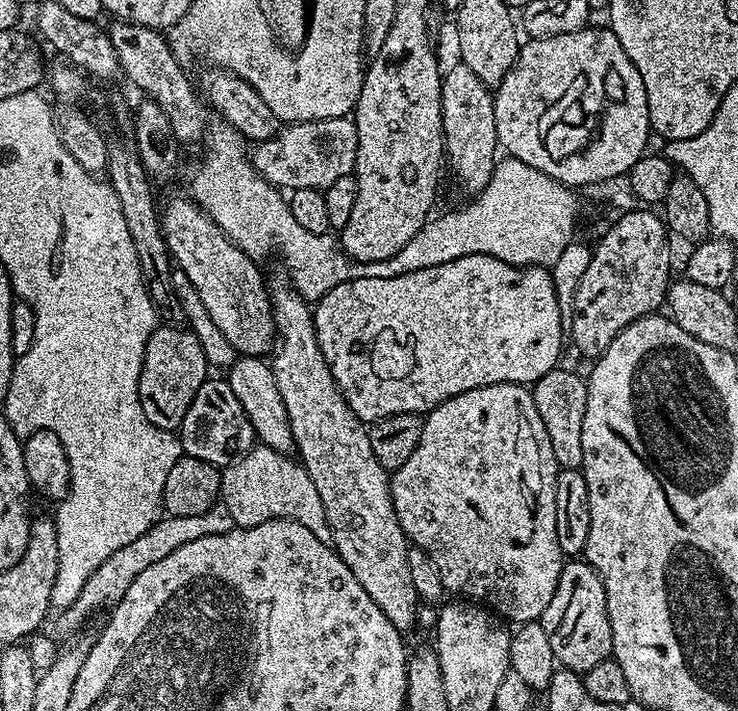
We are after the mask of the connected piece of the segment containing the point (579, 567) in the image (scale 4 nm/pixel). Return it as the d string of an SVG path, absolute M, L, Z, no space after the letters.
M572 558L565 563L558 586L554 586L554 598L550 598L550 606L546 606L538 622L546 630L546 638L550 638L550 650L554 650L554 658L561 668L583 674L612 655L606 590L594 566L590 566L583 558Z

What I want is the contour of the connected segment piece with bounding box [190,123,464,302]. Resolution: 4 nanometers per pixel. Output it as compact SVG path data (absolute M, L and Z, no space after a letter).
M221 123L219 127L207 133L208 149L205 150L204 161L192 180L191 199L208 213L209 218L246 255L261 258L260 256L277 252L288 267L287 279L291 287L304 300L321 300L330 290L334 290L334 286L342 282L358 278L394 278L452 260L452 244L456 244L456 240L452 240L452 228L456 228L456 224L464 224L464 220L460 220L460 215L455 210L449 210L445 216L437 215L429 219L424 228L418 230L418 234L414 234L414 238L410 238L410 242L406 242L402 250L398 250L398 254L382 262L363 264L352 259L344 253L335 235L310 234L310 230L298 226L294 214L290 214L287 199L282 195L281 189L272 187L256 173L256 167L246 155L246 148L244 152L244 137L229 124Z

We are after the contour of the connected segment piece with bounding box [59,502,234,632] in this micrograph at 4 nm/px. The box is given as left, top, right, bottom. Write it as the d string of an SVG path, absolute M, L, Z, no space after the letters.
M217 502L202 514L190 514L190 518L165 515L157 524L150 526L150 530L142 534L142 538L122 546L122 550L114 550L114 554L110 554L110 558L106 558L106 562L102 562L102 566L98 566L98 570L90 574L90 578L86 578L82 594L78 594L78 598L70 607L59 613L61 626L72 632L91 612L96 612L99 608L111 609L126 594L126 590L130 590L130 582L134 582L134 578L138 578L138 574L142 574L146 566L154 566L154 562L159 562L161 558L166 558L166 554L178 550L178 546L194 542L194 538L226 534L233 527L230 510L226 510L222 502Z

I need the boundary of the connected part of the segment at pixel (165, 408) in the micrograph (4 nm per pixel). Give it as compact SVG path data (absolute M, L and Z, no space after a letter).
M157 326L146 342L146 354L142 358L142 374L138 382L138 394L142 402L142 414L162 430L179 429L198 386L209 379L210 369L206 354L202 354L202 342L187 327L164 328Z

